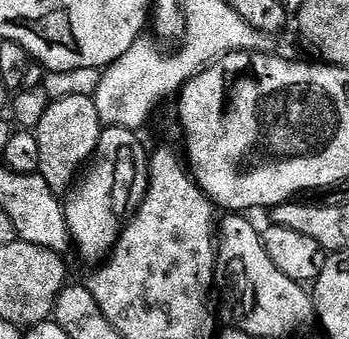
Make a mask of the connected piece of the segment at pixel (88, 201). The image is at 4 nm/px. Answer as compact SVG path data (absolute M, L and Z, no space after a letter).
M105 126L98 138L97 150L94 151L87 169L73 182L67 197L64 199L65 219L69 225L69 236L72 245L85 258L101 258L112 254L114 246L120 240L121 234L129 224L129 219L136 214L145 193L149 187L149 159L150 151L145 151L141 143L142 135L136 130Z

